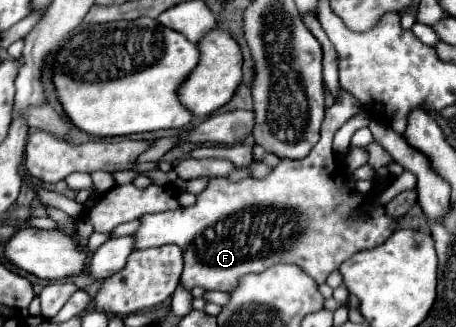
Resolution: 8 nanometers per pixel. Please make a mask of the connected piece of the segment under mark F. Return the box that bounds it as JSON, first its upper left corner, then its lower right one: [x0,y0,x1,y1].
[134,91,398,291]

